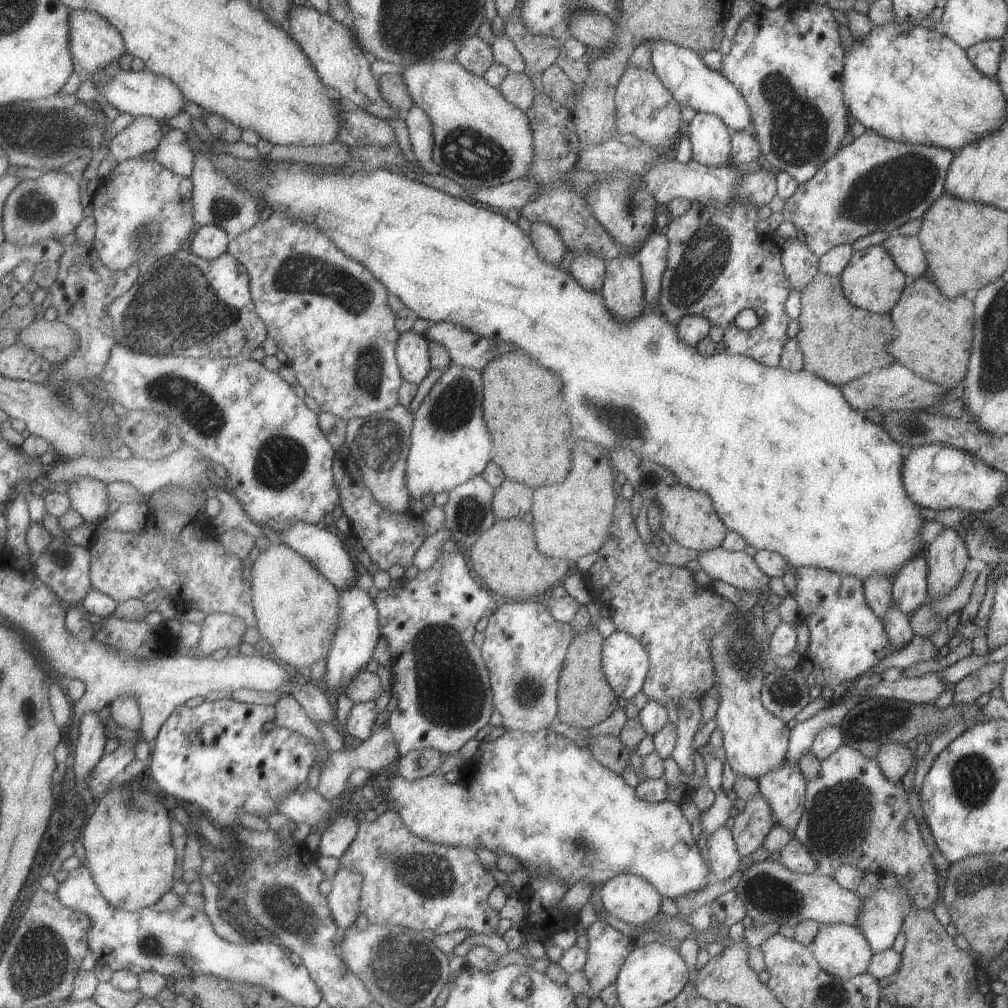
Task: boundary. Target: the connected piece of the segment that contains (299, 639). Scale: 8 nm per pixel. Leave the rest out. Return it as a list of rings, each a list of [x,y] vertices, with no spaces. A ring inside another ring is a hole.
[[[283,543],[269,545],[251,566],[253,606],[259,618],[259,634],[271,646],[271,654],[293,670],[311,668],[319,659],[326,659],[333,650],[333,642],[341,622],[340,590],[295,548]]]

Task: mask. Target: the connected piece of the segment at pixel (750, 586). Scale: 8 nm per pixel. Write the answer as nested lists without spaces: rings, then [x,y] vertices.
[[[719,546],[697,551],[696,560],[710,579],[722,580],[737,589],[770,594],[769,577],[757,568],[753,557],[745,551],[729,552]]]

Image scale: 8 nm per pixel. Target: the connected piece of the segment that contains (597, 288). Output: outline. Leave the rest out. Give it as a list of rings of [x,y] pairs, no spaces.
[[[589,252],[574,255],[571,272],[585,290],[600,294],[605,276],[604,260]]]

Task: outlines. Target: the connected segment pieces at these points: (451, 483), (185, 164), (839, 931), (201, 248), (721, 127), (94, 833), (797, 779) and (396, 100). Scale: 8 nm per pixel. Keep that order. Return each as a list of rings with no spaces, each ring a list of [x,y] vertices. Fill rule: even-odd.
[[[452,365],[432,386],[415,413],[413,446],[407,459],[407,488],[411,498],[450,492],[482,475],[493,458],[493,436],[483,418],[485,398],[481,369]]]
[[[170,126],[163,137],[159,149],[156,151],[156,160],[171,169],[179,176],[192,178],[195,158],[189,136],[179,129]]]
[[[841,923],[820,924],[809,949],[826,973],[842,979],[865,973],[873,956],[859,927]]]
[[[215,224],[205,225],[195,233],[190,250],[203,258],[215,260],[228,252],[231,241],[225,228]]]
[[[696,112],[686,132],[691,143],[692,159],[708,167],[728,164],[732,132],[714,114]]]
[[[133,780],[135,786],[113,786],[109,787],[108,792],[100,800],[99,804],[96,806],[94,814],[88,820],[86,827],[84,828],[83,833],[83,845],[85,848],[85,858],[86,865],[90,867],[93,873],[93,878],[96,879],[97,884],[101,888],[104,897],[117,908],[125,909],[126,911],[137,911],[143,908],[152,907],[153,904],[157,904],[167,892],[173,890],[173,884],[177,877],[180,875],[179,869],[177,868],[177,850],[173,846],[173,834],[171,834],[171,819],[174,817],[172,814],[172,808],[169,805],[169,808],[165,808],[165,802],[159,802],[157,796],[137,784],[137,780]]]
[[[785,761],[779,768],[773,768],[761,776],[756,783],[759,793],[769,804],[773,824],[794,834],[805,804],[806,780],[801,771]]]
[[[399,70],[385,73],[379,84],[385,100],[399,113],[406,115],[415,105],[405,76]]]

